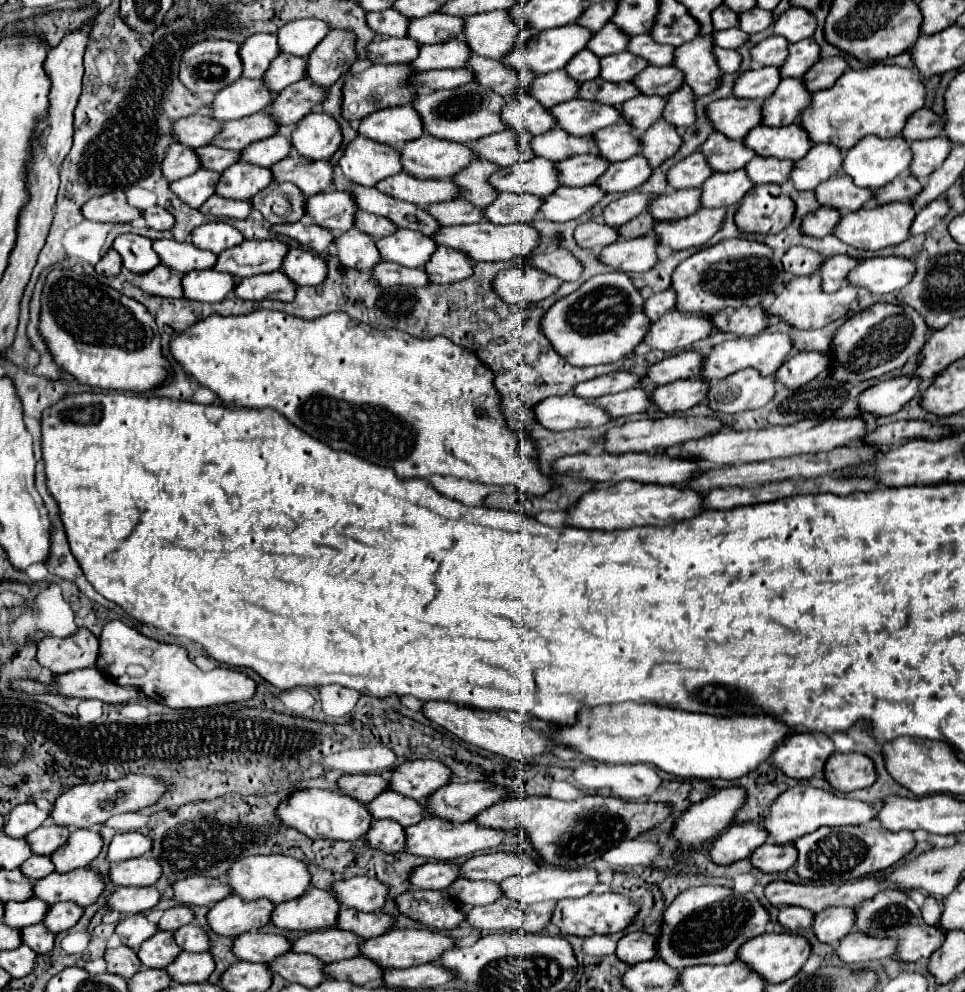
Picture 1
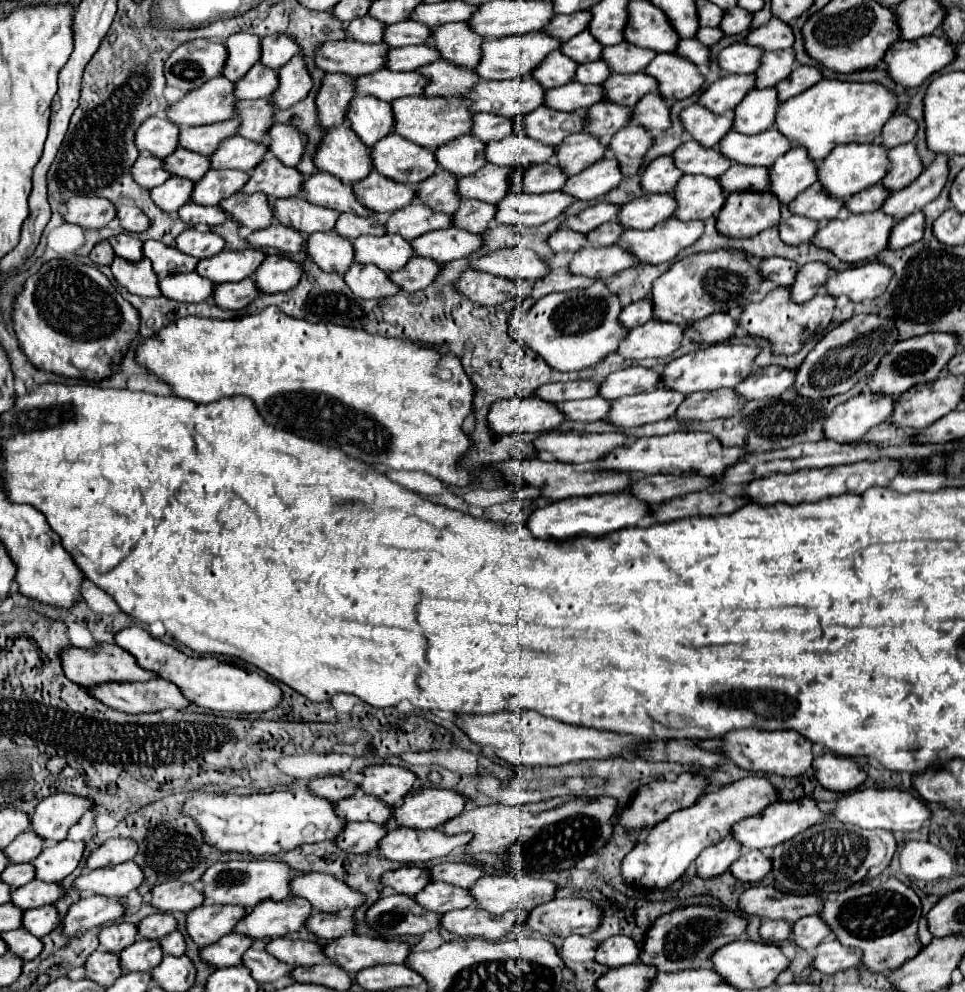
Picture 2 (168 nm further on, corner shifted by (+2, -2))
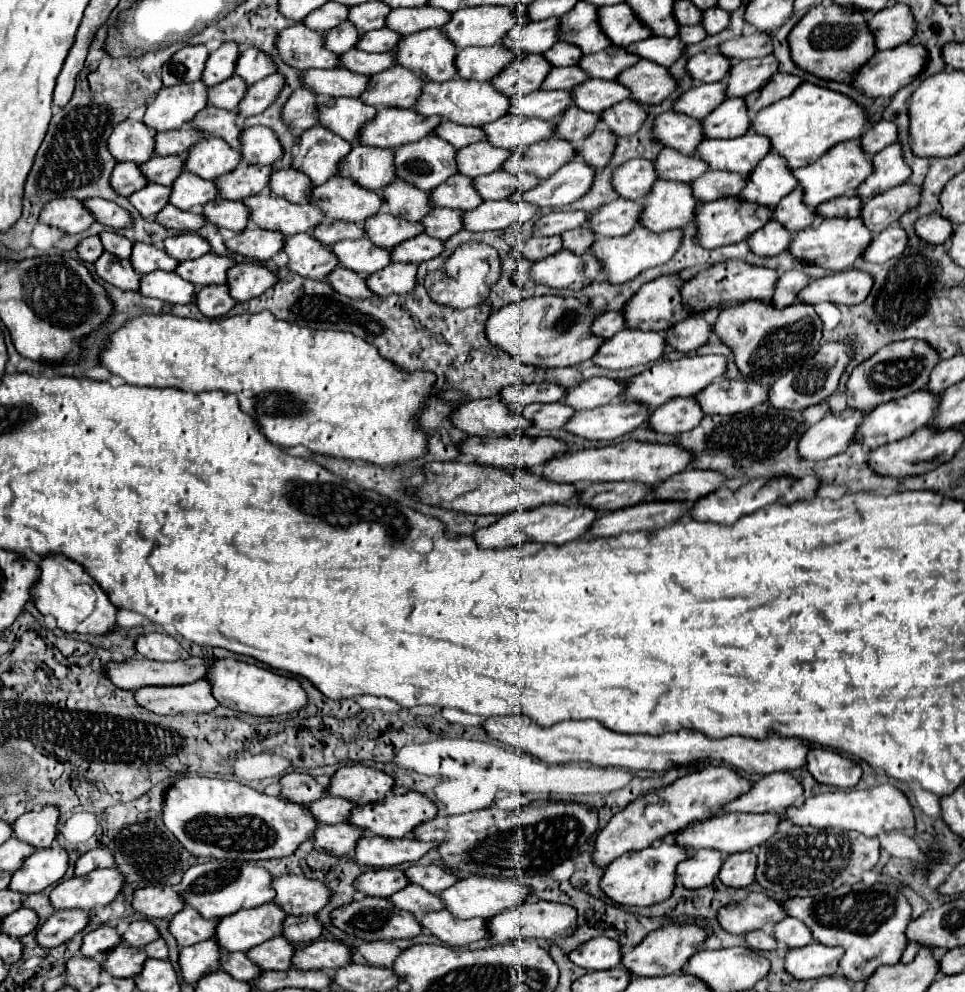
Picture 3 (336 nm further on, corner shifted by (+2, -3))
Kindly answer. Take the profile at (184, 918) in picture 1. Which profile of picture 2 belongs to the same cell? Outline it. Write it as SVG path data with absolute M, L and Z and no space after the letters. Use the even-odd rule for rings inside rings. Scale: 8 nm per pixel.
M156 913L140 921L138 933L142 939L162 939L164 935L172 933L178 927L174 915L170 913Z

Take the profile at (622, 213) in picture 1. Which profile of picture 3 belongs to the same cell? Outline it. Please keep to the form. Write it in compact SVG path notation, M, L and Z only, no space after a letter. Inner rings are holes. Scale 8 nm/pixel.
M550 212L534 222L534 234L536 236L556 236L566 230L584 226L588 220L586 212Z

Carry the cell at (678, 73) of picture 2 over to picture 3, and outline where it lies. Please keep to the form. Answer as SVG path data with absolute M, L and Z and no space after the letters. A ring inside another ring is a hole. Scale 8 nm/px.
M638 60L626 72L618 74L618 84L628 88L630 98L638 104L660 104L676 88L668 70L648 60Z

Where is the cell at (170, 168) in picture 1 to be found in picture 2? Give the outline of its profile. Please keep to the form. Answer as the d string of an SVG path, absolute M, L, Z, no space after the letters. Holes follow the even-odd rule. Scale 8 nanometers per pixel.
M146 153L138 157L138 163L134 165L132 175L134 175L134 181L146 189L154 189L172 177L172 173L164 167L162 159L154 155L146 155Z

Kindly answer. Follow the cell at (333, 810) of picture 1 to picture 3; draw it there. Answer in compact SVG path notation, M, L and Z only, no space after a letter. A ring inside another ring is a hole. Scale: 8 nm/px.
M182 776L174 780L164 796L162 820L192 856L240 862L258 862L290 856L304 840L310 840L310 832L314 832L314 828L318 826L314 824L314 820L310 820L310 816L306 816L306 812L302 812L302 804L294 804L278 796L268 796L240 782L216 776ZM256 818L260 818L268 828L256 828Z

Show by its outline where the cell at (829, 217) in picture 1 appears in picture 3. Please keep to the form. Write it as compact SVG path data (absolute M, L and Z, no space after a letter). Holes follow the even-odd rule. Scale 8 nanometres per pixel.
M766 224L758 232L754 232L746 242L750 246L750 252L756 256L778 256L784 252L790 244L790 234L780 224Z

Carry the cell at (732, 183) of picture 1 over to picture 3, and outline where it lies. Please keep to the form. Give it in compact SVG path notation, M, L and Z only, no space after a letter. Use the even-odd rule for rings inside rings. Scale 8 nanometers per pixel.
M656 180L642 200L640 226L650 232L666 232L692 222L696 200L690 196L688 184Z

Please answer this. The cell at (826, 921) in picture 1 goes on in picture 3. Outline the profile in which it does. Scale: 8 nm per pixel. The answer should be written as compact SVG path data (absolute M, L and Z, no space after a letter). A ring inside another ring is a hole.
M790 916L774 926L774 938L780 944L786 944L788 948L800 948L800 946L806 946L812 942L810 928L806 928L806 924L802 924L800 920L794 920Z

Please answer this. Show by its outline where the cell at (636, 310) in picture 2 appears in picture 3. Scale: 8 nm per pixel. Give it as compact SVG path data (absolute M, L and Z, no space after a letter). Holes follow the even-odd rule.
M610 310L610 312L602 312L590 326L590 332L594 336L600 336L604 340L608 340L610 336L614 336L616 332L624 330L624 314L618 310Z

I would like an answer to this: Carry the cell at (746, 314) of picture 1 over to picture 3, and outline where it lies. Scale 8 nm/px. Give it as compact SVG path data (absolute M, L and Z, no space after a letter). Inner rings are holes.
M688 316L682 322L668 328L664 338L672 350L686 354L690 350L704 346L710 332L712 332L712 324L708 324L702 316Z

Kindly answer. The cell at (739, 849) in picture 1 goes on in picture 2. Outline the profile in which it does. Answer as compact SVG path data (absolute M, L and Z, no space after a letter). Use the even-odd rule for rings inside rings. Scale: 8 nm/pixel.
M734 837L706 847L696 859L696 873L702 879L712 879L722 875L740 857L740 849L742 845Z

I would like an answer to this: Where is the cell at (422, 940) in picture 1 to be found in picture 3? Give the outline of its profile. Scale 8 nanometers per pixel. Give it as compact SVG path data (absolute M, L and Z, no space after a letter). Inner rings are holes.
M318 940L314 944L308 944L302 950L294 950L292 966L294 970L336 970L342 964L348 964L352 960L350 948L334 942L334 940Z

